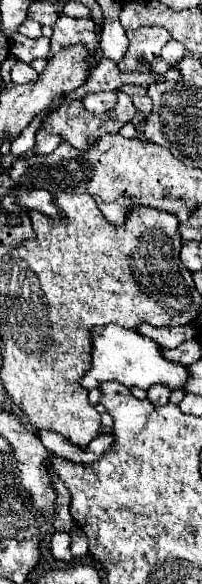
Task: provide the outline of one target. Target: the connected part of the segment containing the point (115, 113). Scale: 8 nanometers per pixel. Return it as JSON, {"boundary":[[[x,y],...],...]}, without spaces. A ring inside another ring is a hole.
{"boundary":[[[118,91],[116,107],[110,109],[110,111],[106,111],[106,113],[102,113],[102,115],[92,115],[90,111],[86,111],[84,103],[78,101],[78,99],[76,99],[76,101],[66,101],[60,109],[52,111],[52,113],[44,119],[42,127],[38,129],[36,153],[48,155],[48,153],[52,153],[60,143],[68,143],[68,145],[72,145],[72,147],[78,149],[78,151],[86,151],[90,145],[94,145],[94,143],[96,143],[100,137],[104,137],[106,133],[118,133],[134,115],[136,115],[136,107],[132,105],[132,99],[130,99],[126,93],[122,93],[122,91]]]}

